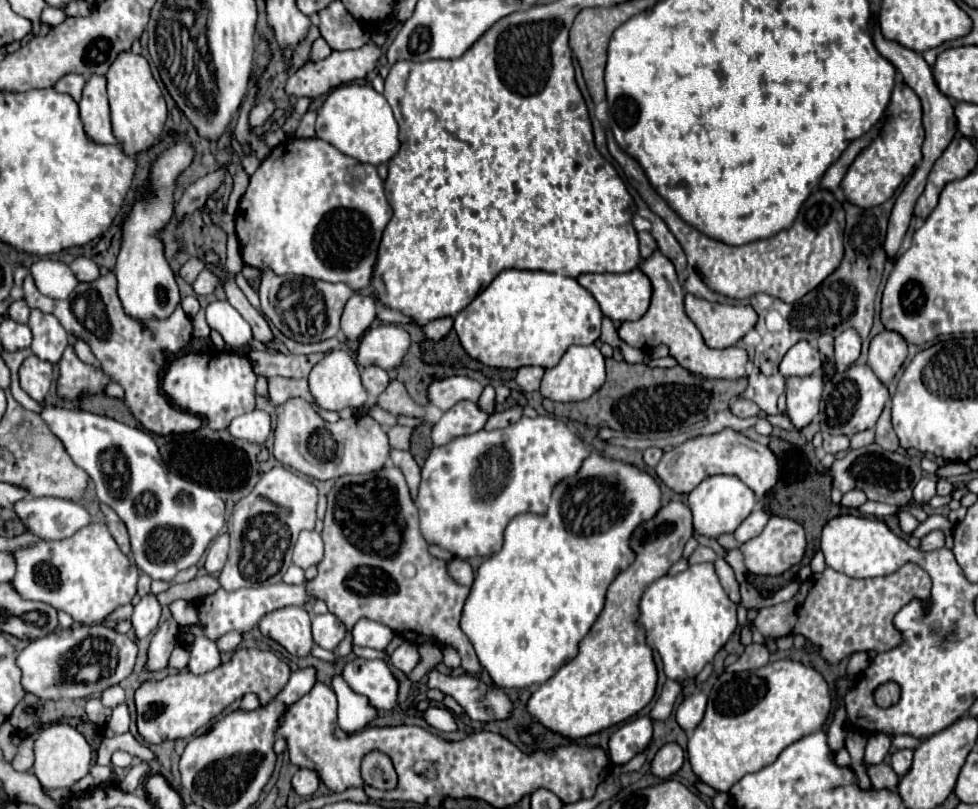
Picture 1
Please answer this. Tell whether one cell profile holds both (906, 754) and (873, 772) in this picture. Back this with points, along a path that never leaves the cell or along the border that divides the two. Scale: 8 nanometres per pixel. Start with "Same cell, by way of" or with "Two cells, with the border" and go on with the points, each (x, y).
Two cells, with the border (890, 760), (891, 766), (894, 768), (894, 771), (896, 772), (896, 775), (899, 778)

